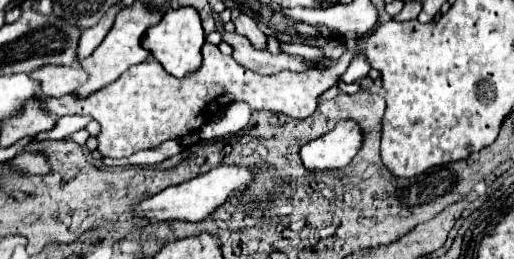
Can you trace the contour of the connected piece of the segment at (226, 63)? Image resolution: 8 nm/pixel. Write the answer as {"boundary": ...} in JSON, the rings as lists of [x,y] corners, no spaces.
{"boundary":[[[205,42],[203,44],[203,66],[191,74],[189,78],[173,78],[161,70],[159,62],[141,62],[131,66],[121,78],[87,98],[77,98],[75,94],[67,94],[63,98],[45,98],[45,108],[53,116],[77,114],[91,116],[101,124],[101,132],[97,136],[97,150],[105,158],[129,158],[139,150],[151,150],[163,144],[165,140],[175,140],[199,132],[199,128],[209,120],[209,116],[199,116],[207,104],[217,104],[225,108],[237,100],[247,102],[253,110],[269,110],[275,114],[285,114],[293,118],[307,118],[317,108],[317,96],[331,88],[341,76],[351,60],[359,56],[357,48],[349,48],[329,70],[303,70],[291,72],[283,70],[273,76],[261,76],[251,70],[245,70],[231,56],[219,52],[217,46]]]}

